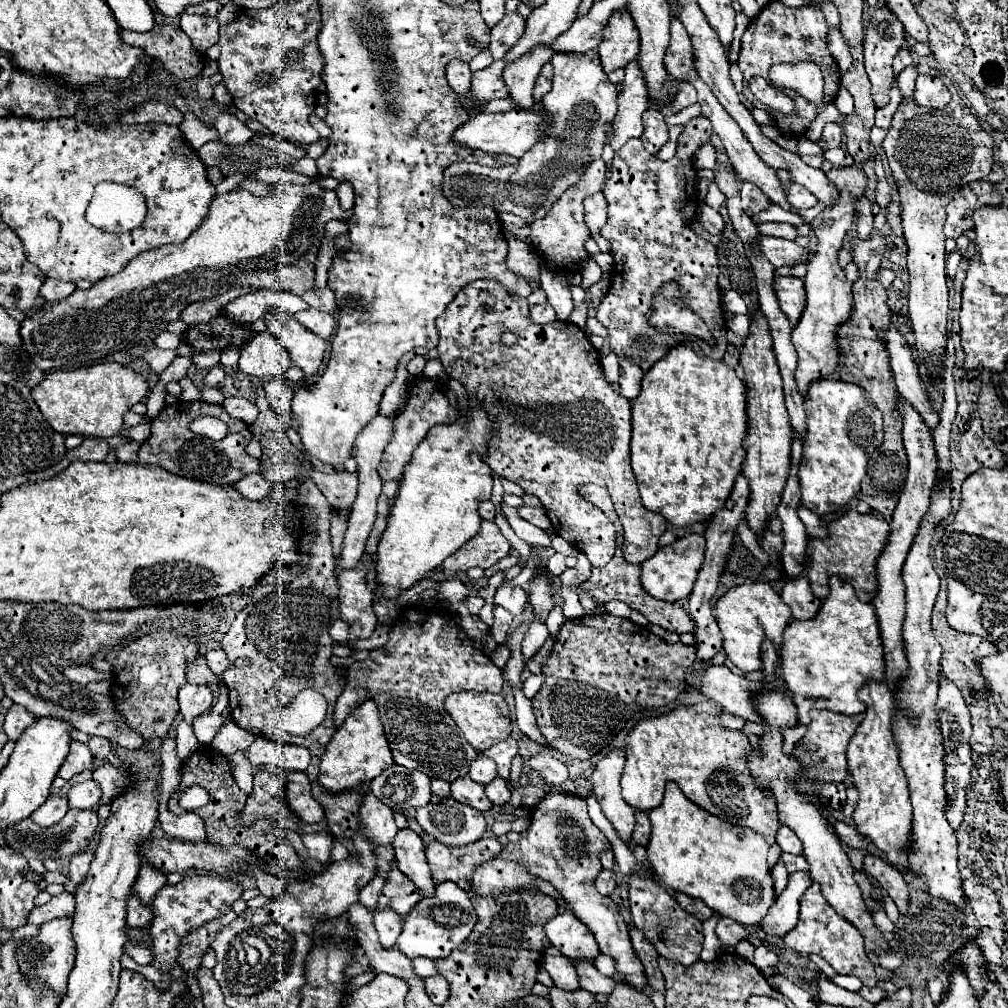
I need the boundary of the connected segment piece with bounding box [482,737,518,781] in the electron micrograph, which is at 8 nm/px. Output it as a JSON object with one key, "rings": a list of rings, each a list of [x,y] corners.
{"rings":[[[510,737],[510,739],[502,741],[502,743],[492,745],[492,747],[486,749],[482,755],[494,759],[496,765],[498,765],[498,775],[500,775],[500,777],[506,777],[506,781],[508,781],[508,779],[510,779],[510,761],[512,761],[512,757],[514,757],[516,753],[518,753],[518,745],[516,745],[516,741]]]}

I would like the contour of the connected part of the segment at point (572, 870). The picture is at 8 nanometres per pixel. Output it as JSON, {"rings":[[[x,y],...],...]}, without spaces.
{"rings":[[[550,793],[534,807],[530,815],[530,827],[520,833],[520,839],[516,843],[508,843],[508,847],[496,859],[480,865],[474,871],[472,887],[478,895],[496,895],[510,893],[520,887],[538,887],[536,877],[550,881],[570,903],[570,909],[576,913],[576,917],[590,927],[600,951],[616,961],[618,979],[628,981],[628,985],[636,985],[638,989],[646,989],[648,981],[644,981],[644,965],[632,949],[628,927],[618,905],[610,897],[600,895],[594,887],[594,881],[602,871],[598,855],[604,849],[610,849],[610,843],[590,821],[586,799],[566,793]]]}

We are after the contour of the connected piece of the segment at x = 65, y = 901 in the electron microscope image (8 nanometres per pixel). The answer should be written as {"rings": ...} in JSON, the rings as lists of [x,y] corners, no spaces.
{"rings":[[[64,891],[62,895],[52,897],[46,905],[34,907],[32,913],[28,915],[26,923],[30,923],[30,925],[42,925],[46,921],[58,919],[58,917],[70,917],[70,915],[74,915],[74,897],[68,891]]]}

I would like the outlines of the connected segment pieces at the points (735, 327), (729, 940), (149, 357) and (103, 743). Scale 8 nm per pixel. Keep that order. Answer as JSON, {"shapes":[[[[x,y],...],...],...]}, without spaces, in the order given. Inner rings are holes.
{"shapes":[[[[736,315],[732,321],[728,321],[728,329],[740,337],[748,335],[748,327],[750,327],[748,315]]],[[[720,917],[718,925],[716,925],[716,935],[720,939],[722,945],[730,945],[736,947],[740,943],[740,939],[746,939],[750,935],[749,930],[728,917]]],[[[156,347],[145,350],[142,355],[144,361],[150,365],[150,369],[156,371],[156,373],[162,373],[176,357],[177,353],[175,350],[163,350]]],[[[76,729],[70,731],[70,737],[76,739],[76,741],[80,741],[80,743],[86,743],[90,747],[90,751],[94,753],[96,759],[106,759],[108,753],[112,751],[112,745],[106,739],[102,739],[102,737],[92,737],[92,735],[86,735],[86,733],[76,731]]]]}

